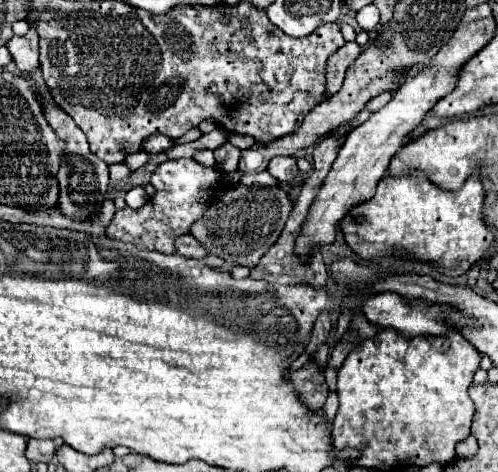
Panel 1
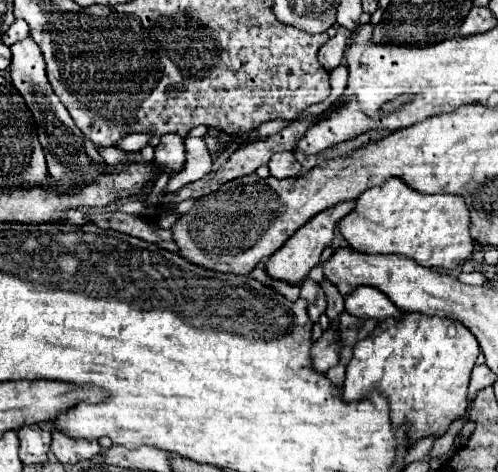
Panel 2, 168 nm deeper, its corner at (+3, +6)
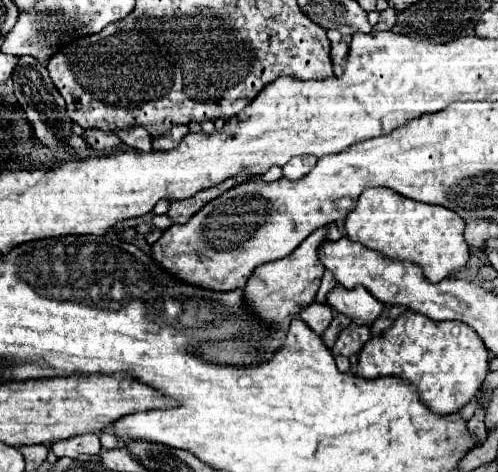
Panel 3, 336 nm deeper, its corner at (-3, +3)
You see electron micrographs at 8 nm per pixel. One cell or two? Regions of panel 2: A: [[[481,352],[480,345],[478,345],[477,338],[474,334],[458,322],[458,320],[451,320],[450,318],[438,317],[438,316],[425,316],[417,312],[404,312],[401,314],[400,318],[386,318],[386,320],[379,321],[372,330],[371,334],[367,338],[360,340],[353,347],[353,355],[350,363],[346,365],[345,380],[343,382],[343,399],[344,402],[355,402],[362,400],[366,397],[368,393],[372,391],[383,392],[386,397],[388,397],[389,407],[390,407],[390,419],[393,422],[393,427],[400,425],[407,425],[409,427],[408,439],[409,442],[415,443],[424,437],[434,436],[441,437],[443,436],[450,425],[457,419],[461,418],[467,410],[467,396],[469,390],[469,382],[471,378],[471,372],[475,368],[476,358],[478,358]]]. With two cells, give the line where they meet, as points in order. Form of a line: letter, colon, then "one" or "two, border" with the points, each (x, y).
A: one

